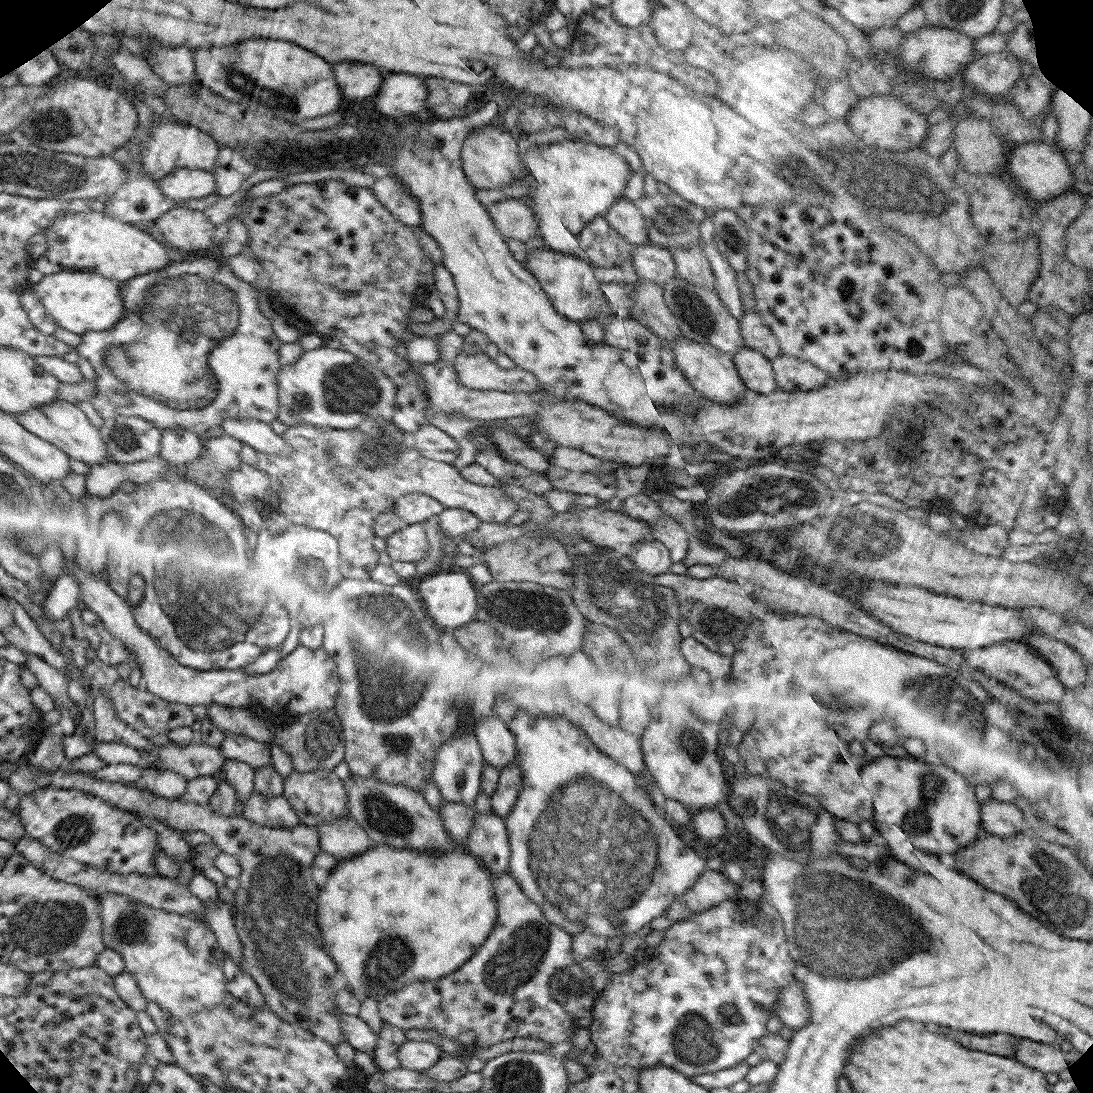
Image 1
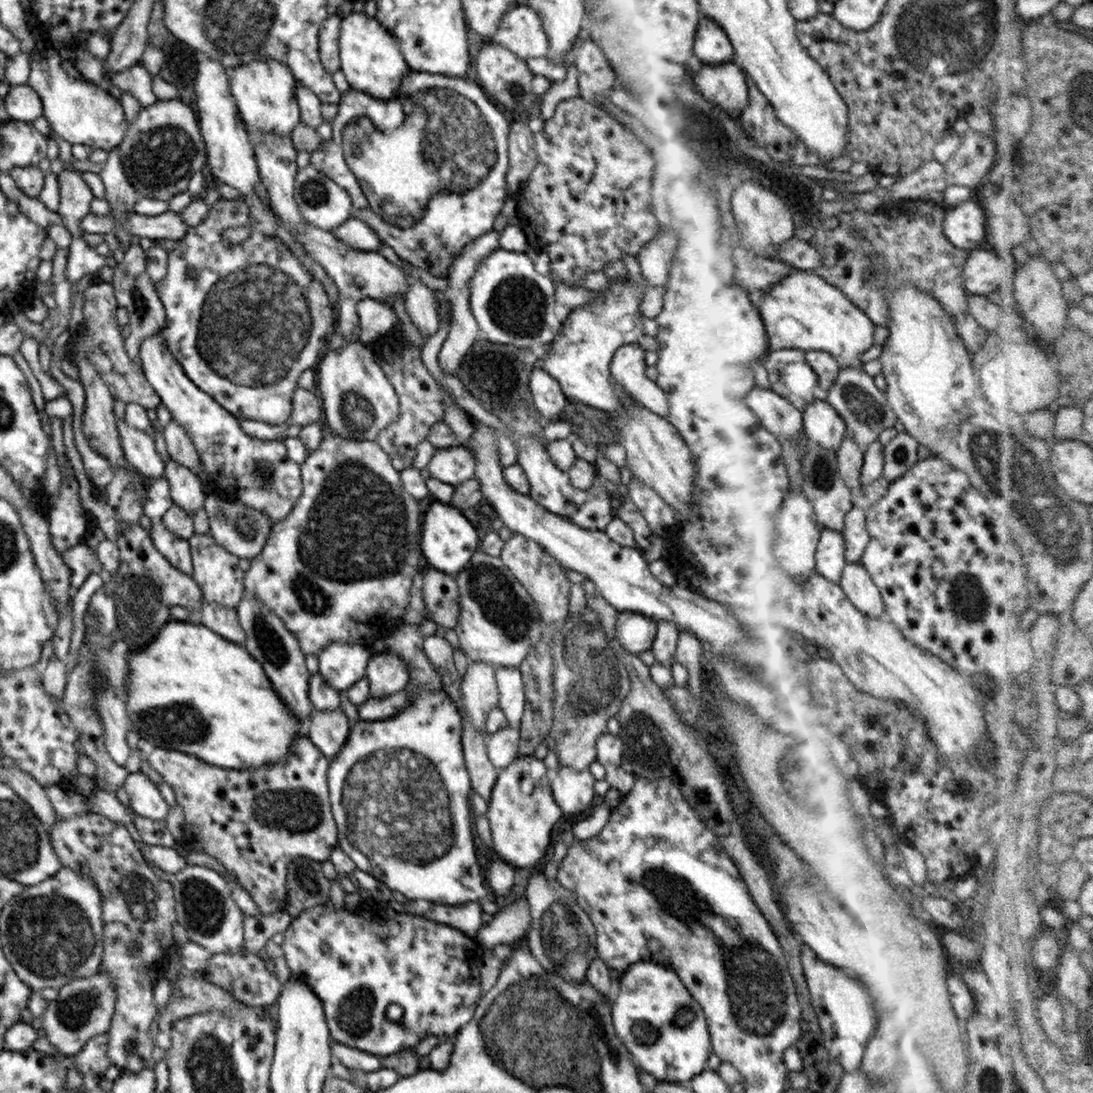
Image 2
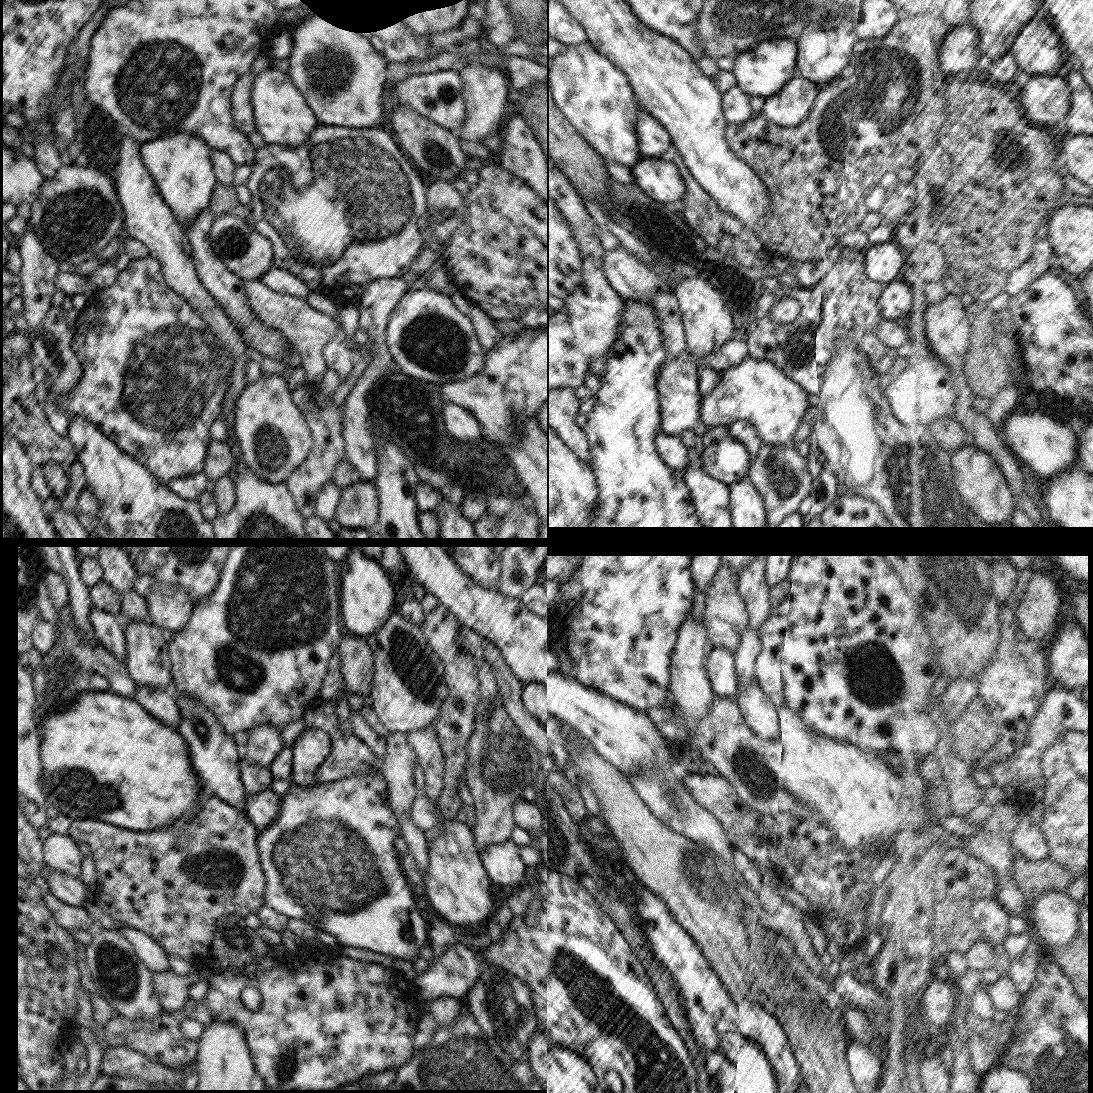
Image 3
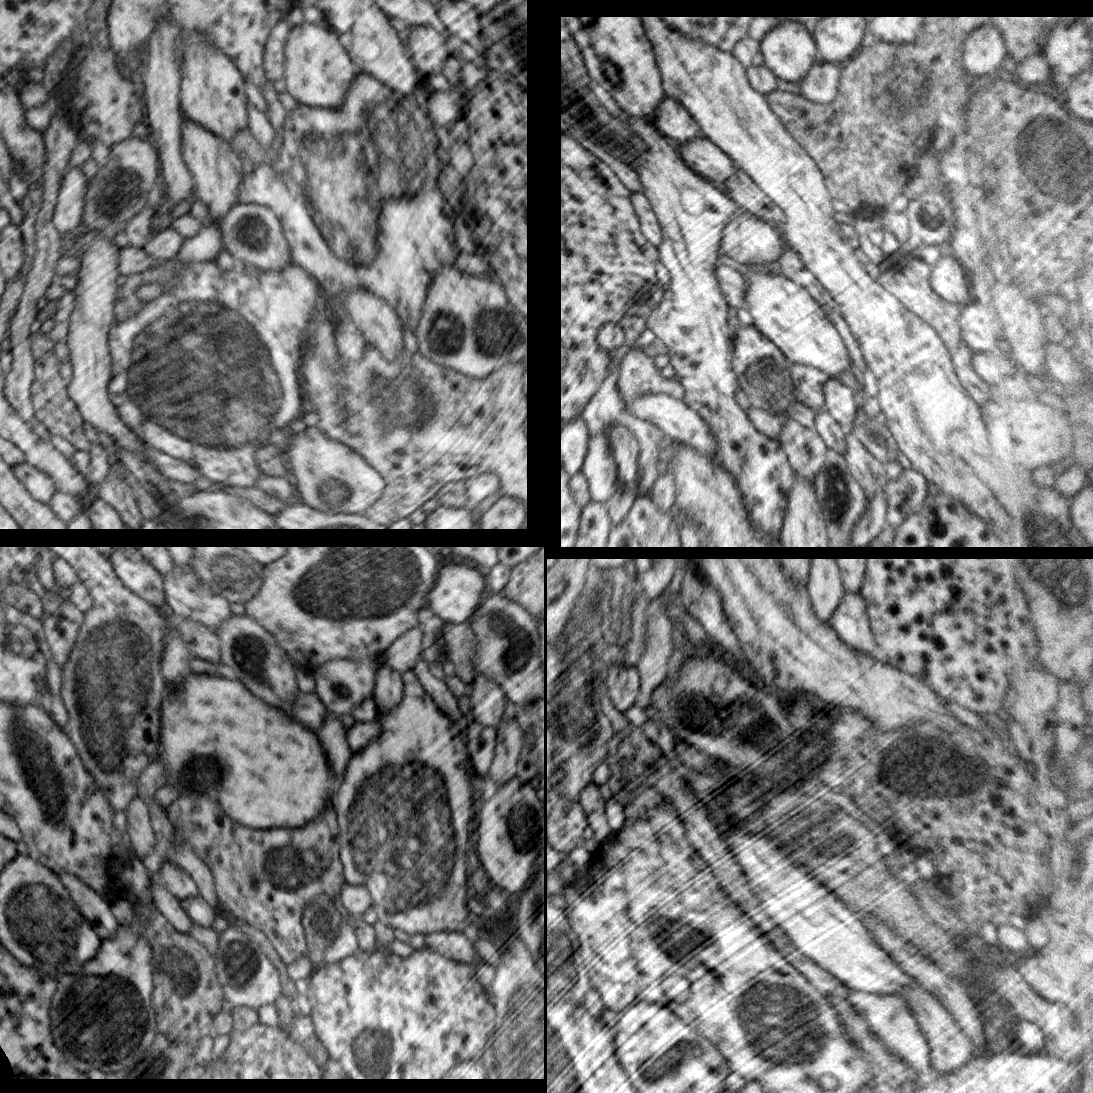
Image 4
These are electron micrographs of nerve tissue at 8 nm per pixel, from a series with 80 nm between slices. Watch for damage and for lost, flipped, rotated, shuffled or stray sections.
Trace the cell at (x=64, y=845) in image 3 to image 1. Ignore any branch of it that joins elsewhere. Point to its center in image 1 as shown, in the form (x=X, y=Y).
(x=417, y=1056)

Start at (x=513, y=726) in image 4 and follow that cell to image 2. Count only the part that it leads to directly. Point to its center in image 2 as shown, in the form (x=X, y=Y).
(x=503, y=748)

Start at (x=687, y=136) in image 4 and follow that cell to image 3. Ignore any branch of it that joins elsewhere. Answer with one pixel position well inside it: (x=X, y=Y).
(x=654, y=140)

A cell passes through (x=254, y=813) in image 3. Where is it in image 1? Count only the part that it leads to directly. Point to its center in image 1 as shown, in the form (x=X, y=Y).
(x=490, y=838)

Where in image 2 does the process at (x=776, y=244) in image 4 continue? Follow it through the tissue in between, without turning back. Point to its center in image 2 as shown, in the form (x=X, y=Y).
(x=763, y=219)

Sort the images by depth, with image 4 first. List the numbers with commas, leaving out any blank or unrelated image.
4, 1, 2, 3

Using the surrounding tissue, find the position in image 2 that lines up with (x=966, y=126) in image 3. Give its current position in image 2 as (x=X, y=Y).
(x=1047, y=73)

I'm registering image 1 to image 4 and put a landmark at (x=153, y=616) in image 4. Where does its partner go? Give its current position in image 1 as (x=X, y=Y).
(x=287, y=835)

